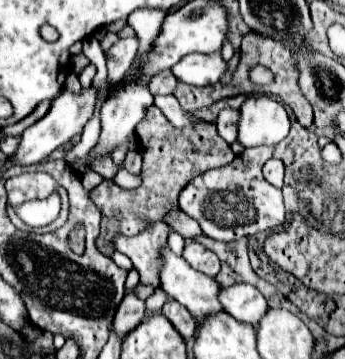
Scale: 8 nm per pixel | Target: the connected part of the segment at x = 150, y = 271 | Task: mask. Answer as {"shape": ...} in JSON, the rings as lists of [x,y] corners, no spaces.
{"shape":[[[151,222],[137,236],[115,234],[115,250],[125,254],[133,262],[133,268],[141,276],[141,284],[153,284],[155,288],[159,286],[159,246],[167,242],[169,232],[169,224]]]}

